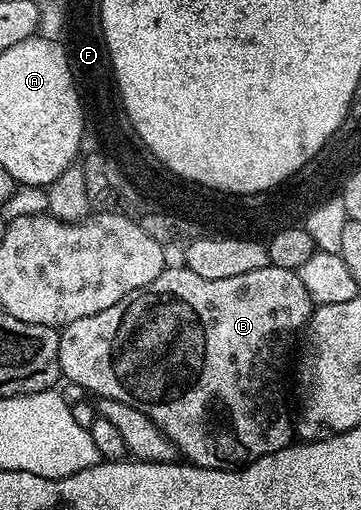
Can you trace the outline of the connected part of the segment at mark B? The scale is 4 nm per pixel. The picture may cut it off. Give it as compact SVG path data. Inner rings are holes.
M271 264L262 268L254 268L254 272L245 272L242 276L230 276L226 280L206 280L206 276L198 276L198 272L187 268L172 270L166 268L150 284L122 296L118 304L98 312L94 316L82 316L82 320L74 320L69 326L59 331L58 364L61 375L67 381L80 384L89 395L96 394L97 399L109 398L122 400L122 404L130 404L130 408L138 408L160 431L171 440L177 451L184 454L193 466L205 466L207 470L226 470L239 468L247 463L256 462L262 456L273 454L289 445L294 438L294 422L288 419L288 410L284 407L284 398L280 395L280 386L276 381L280 378L280 370L276 365L280 362L280 353L288 342L288 337L297 330L305 329L312 317L314 301L302 284L297 271L278 268Z

